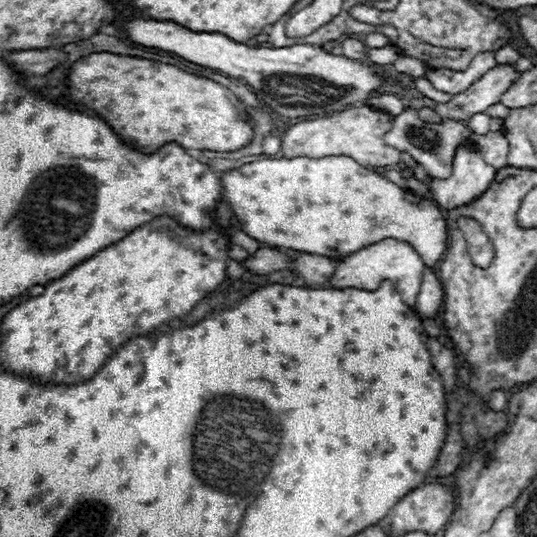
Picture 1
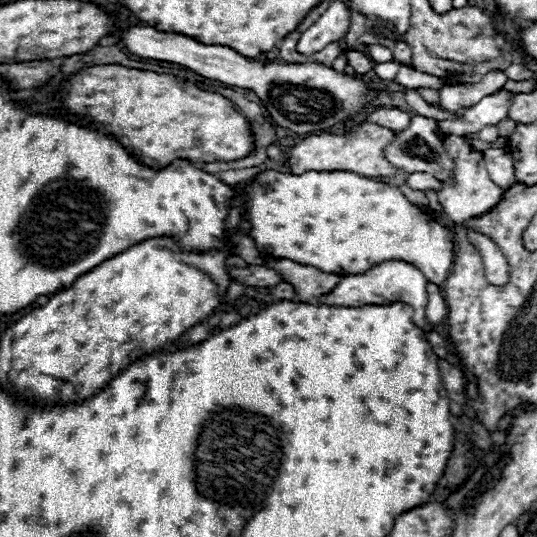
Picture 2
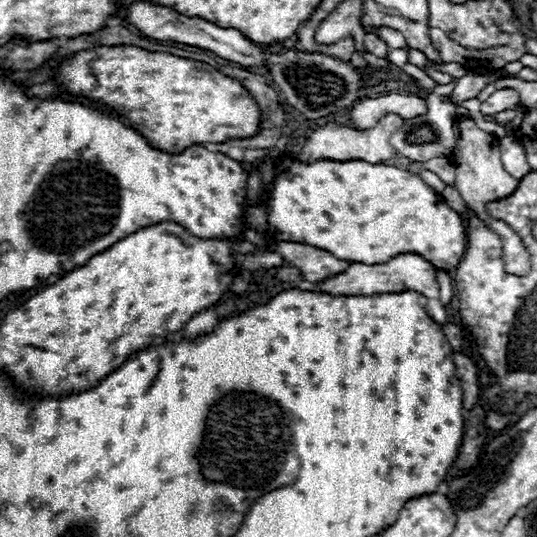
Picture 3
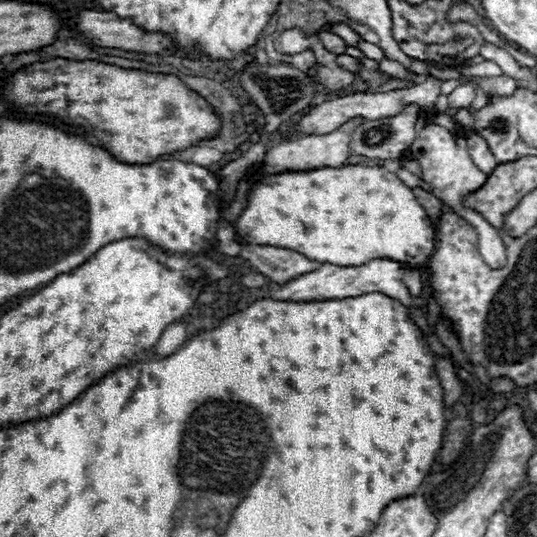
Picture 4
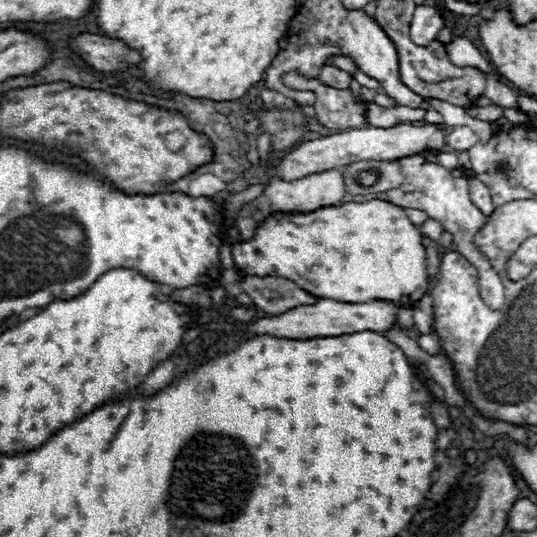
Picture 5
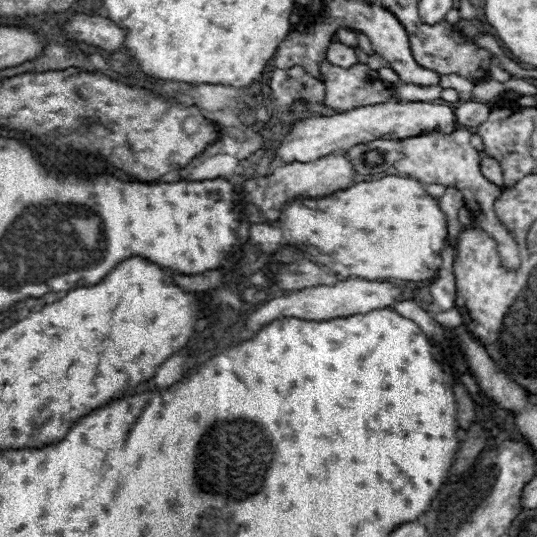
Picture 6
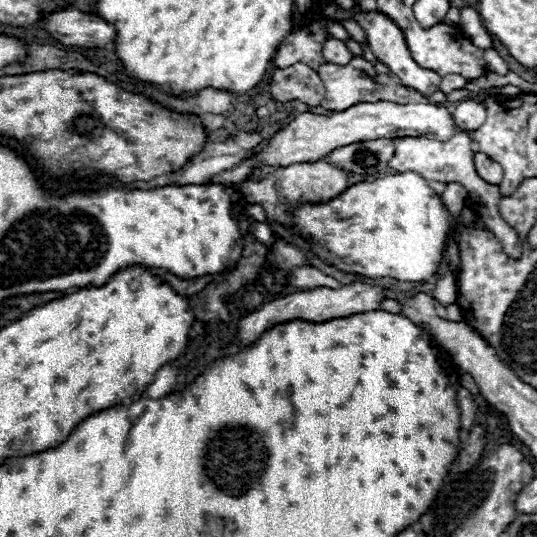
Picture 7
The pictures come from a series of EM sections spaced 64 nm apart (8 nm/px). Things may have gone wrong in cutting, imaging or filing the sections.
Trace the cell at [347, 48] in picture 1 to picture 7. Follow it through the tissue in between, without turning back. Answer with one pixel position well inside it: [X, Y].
[335, 52]

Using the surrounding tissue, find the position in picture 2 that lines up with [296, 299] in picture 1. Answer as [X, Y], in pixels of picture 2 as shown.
[303, 312]

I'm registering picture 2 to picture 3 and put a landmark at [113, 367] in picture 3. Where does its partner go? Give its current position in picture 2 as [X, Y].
[102, 388]

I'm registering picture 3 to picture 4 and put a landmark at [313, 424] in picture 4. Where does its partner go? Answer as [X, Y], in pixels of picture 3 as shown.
[334, 422]

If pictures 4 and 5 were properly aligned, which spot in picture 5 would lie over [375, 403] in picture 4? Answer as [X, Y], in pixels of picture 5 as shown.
[365, 440]

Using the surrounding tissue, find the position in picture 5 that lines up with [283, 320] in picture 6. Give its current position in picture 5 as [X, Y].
[265, 340]

